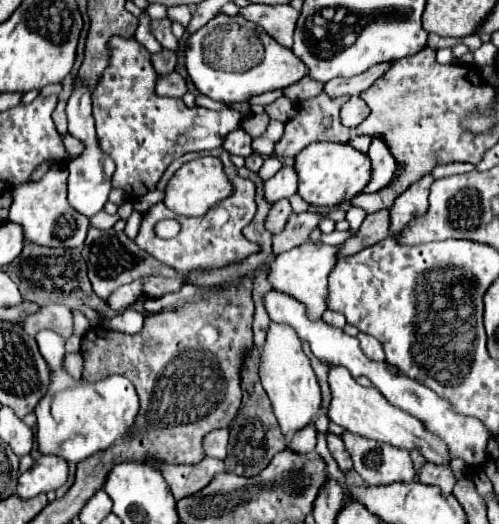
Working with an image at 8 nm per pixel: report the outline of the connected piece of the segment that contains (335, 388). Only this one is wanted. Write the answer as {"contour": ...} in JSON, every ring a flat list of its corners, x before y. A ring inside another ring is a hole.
{"contour":[[328,365,328,385,330,385,330,405,326,409,326,415,330,421,342,425,346,431,352,431,352,433,360,433,364,437,370,437,370,439,376,439,376,441,384,441,384,443,390,443,390,445,396,445,396,447,404,447,404,449,412,449,412,447,420,447,422,455,428,459,428,461,434,461,434,463,450,463,450,457,448,457,448,451,446,451,446,445,430,435,422,423,414,417,410,417,408,413,404,413,402,409,398,407,392,407,384,395,378,393,376,387,362,387,356,383,356,379,346,371,346,367,342,365]]}

